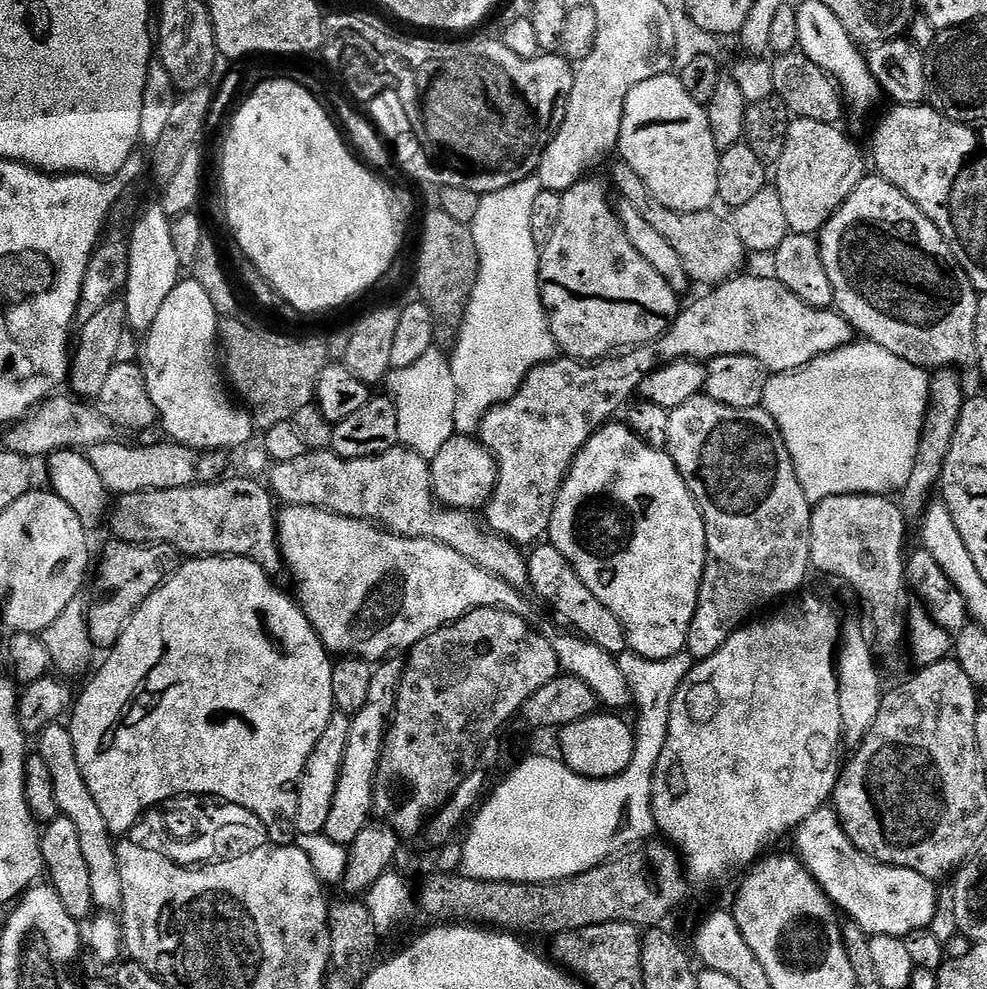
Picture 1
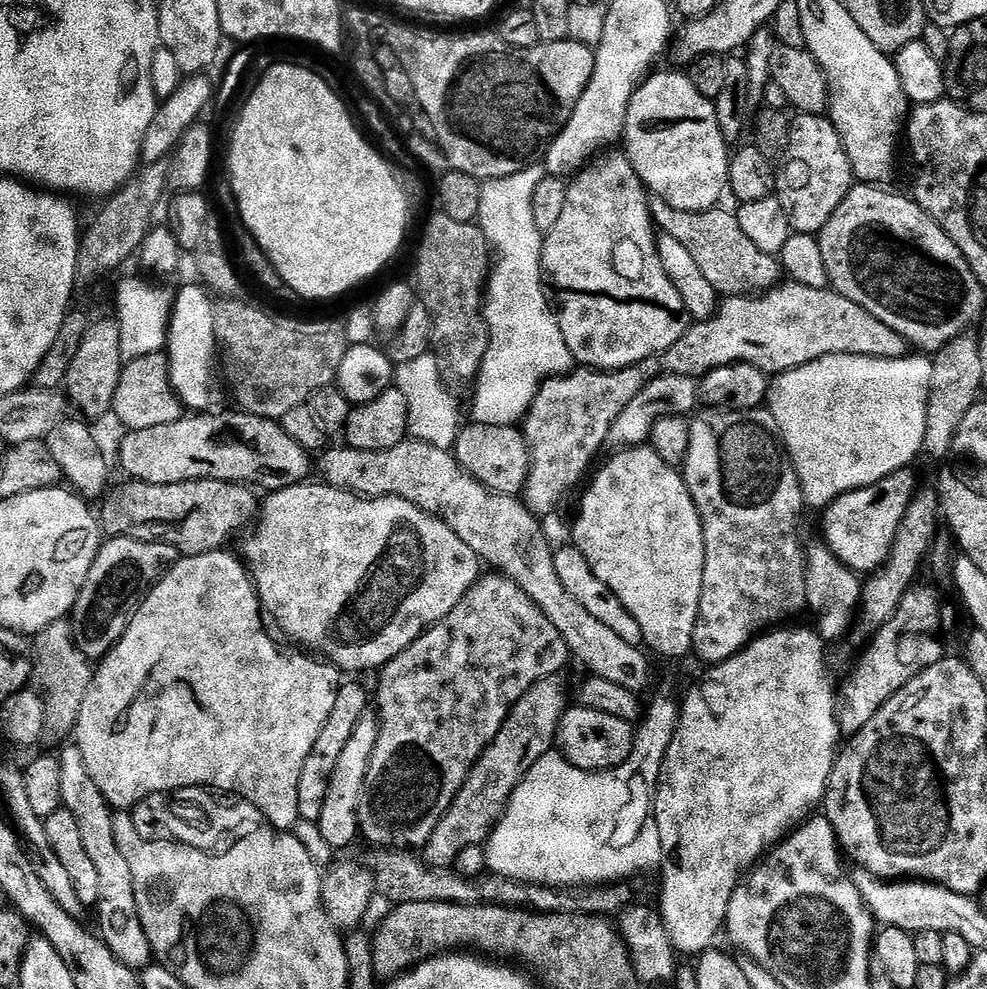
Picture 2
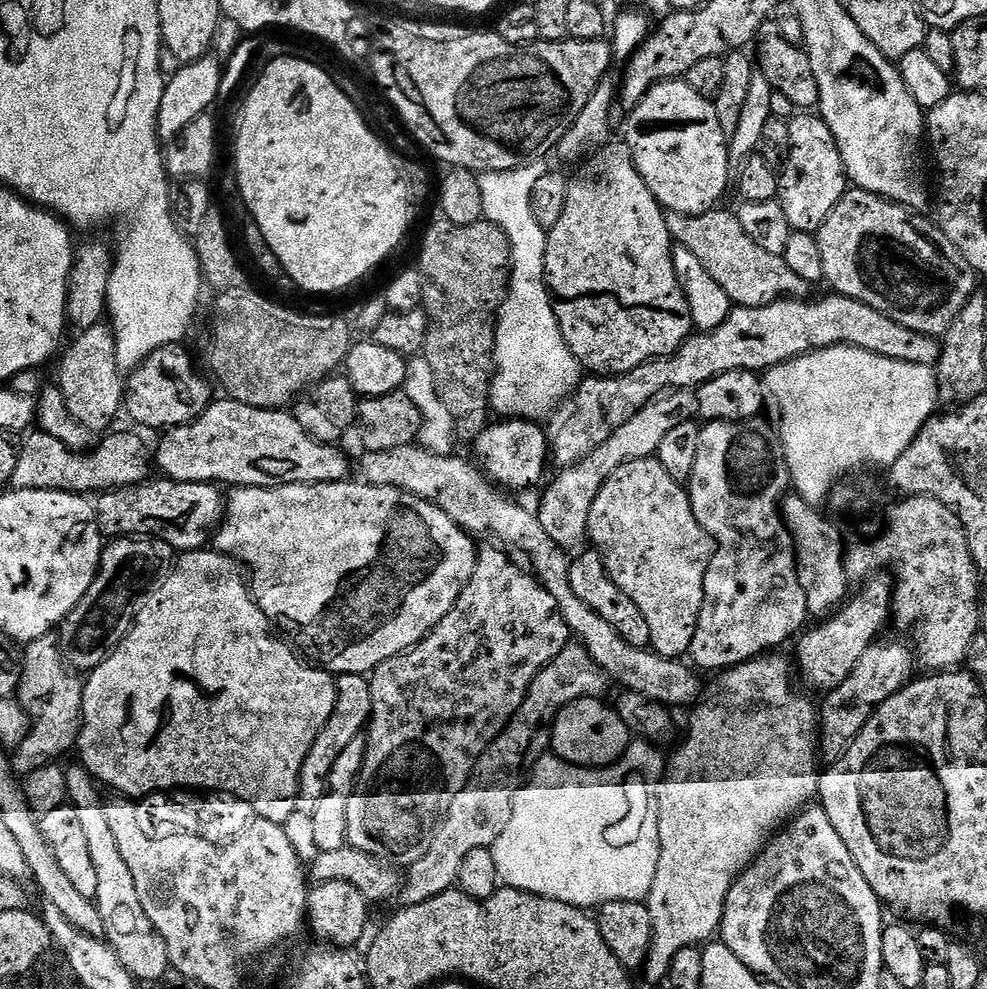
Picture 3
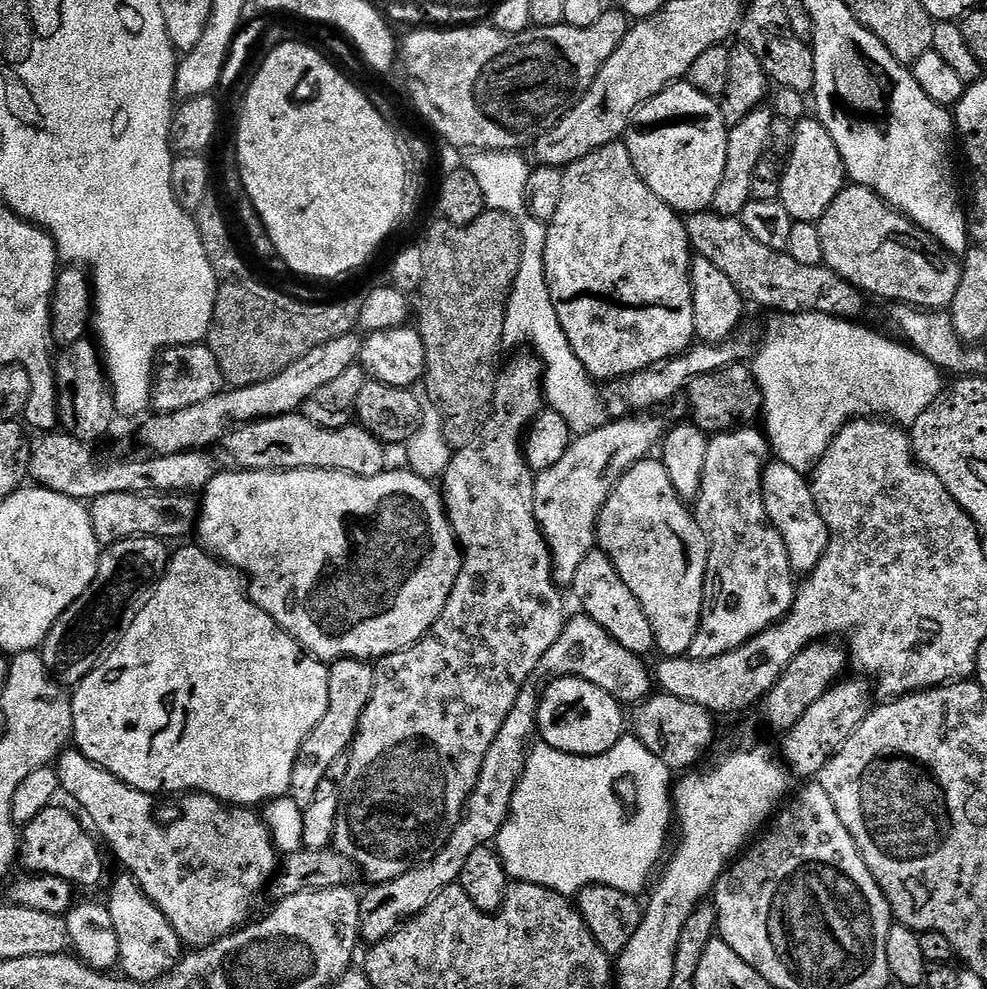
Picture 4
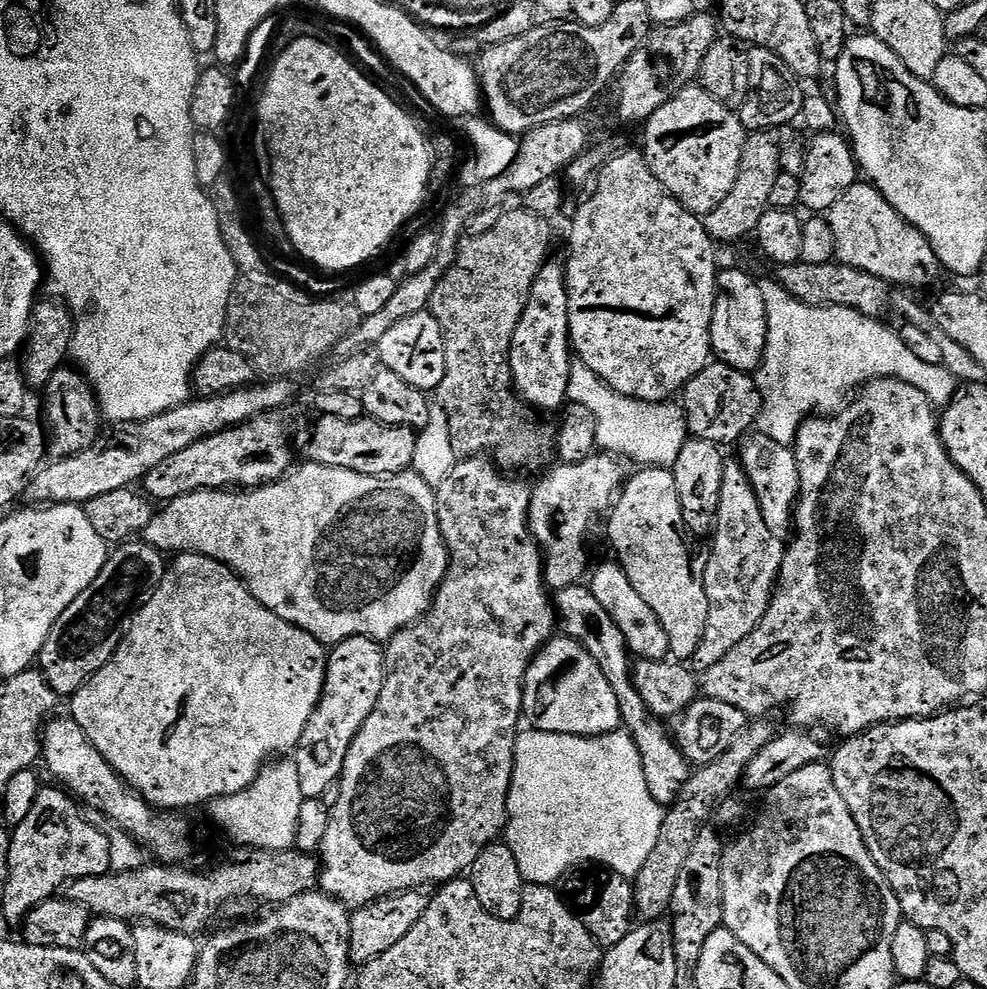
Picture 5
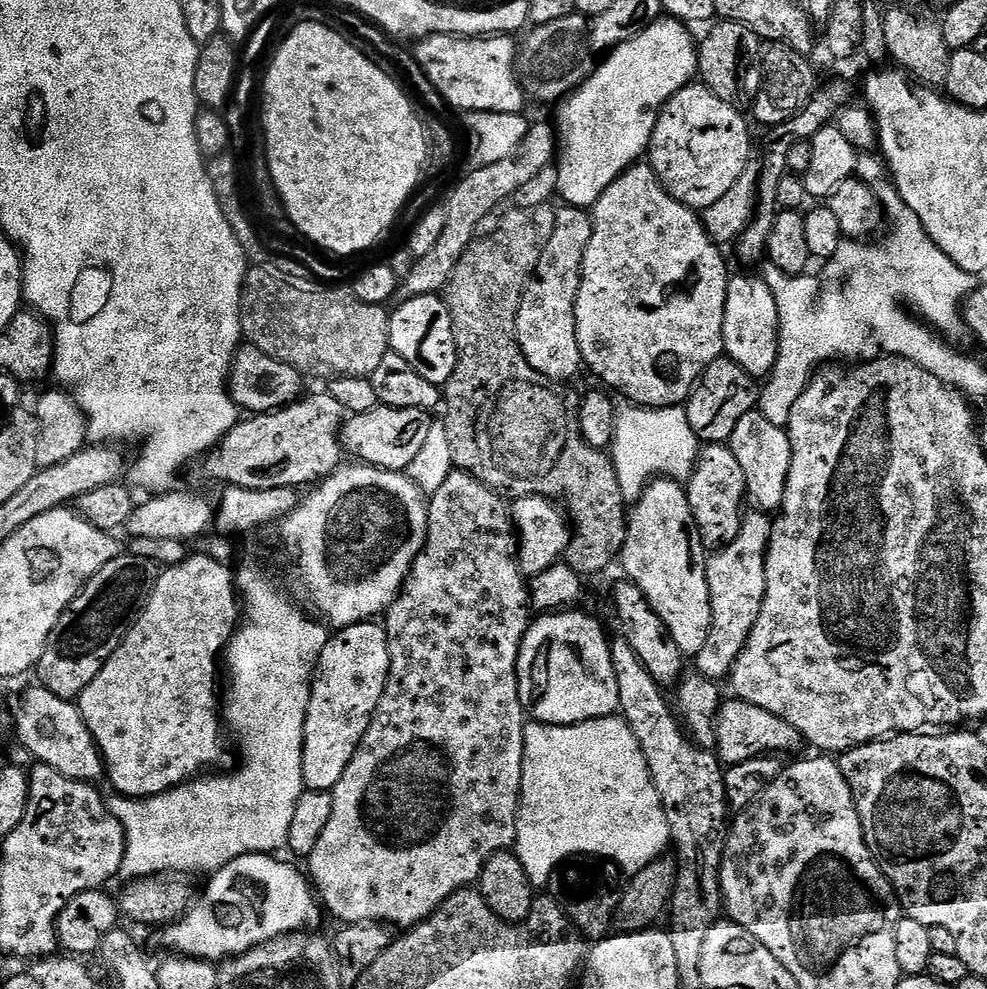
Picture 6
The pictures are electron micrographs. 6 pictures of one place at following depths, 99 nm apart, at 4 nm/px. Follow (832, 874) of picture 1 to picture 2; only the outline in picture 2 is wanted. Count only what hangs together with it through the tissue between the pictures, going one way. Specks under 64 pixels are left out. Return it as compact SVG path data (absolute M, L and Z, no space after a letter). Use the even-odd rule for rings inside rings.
M855 869L851 875L852 884L863 898L865 908L871 912L875 921L885 927L901 929L904 932L936 931L940 934L954 933L952 912L960 912L960 900L966 896L958 895L932 881L919 881L915 878L899 881L887 881L870 875L864 869Z

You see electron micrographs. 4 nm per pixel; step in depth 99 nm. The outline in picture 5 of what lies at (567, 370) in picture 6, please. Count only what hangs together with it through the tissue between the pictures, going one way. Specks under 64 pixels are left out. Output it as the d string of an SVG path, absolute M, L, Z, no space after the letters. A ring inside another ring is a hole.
M555 258L544 261L540 273L534 278L534 286L530 290L530 298L526 302L526 310L518 322L518 330L514 330L514 342L510 350L510 366L512 367L512 383L525 404L533 409L565 407L570 386L570 370L574 363L574 351L568 334L568 273L565 265Z

